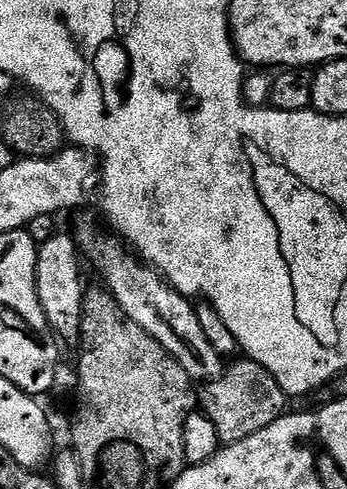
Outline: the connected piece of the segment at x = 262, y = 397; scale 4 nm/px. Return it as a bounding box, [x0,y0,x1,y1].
[203,357,286,445]

